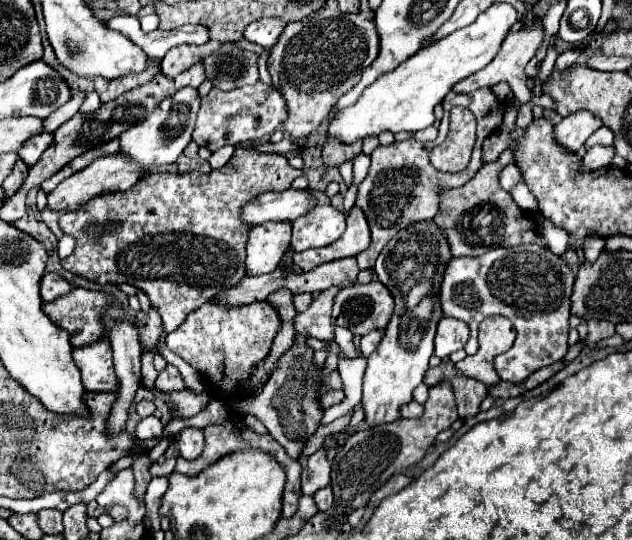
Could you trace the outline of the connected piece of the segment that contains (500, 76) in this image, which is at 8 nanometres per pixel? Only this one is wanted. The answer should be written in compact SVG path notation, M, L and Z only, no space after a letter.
M535 20L535 26L533 28L521 28L517 32L509 32L507 38L503 38L497 56L485 68L479 70L477 74L471 74L471 76L463 78L463 82L457 82L451 90L461 92L461 94L469 94L469 92L473 92L477 88L485 88L485 86L491 88L491 86L495 86L499 82L507 82L511 86L513 94L515 94L515 100L519 104L527 104L533 94L531 94L531 90L525 84L527 82L527 76L523 74L523 68L533 58L533 54L537 52L537 48L541 46L541 40L543 40L543 24L541 24L541 20Z

